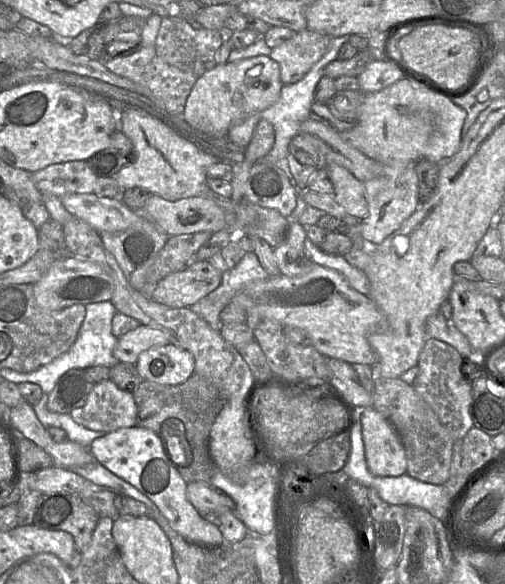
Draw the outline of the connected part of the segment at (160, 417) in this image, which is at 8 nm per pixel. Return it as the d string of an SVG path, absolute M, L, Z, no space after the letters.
M194 373L178 385L143 380L132 394L138 408L136 426L150 429L160 437L167 456L187 483L201 481L210 484L215 473L215 465L209 454L210 431L224 405L218 388Z

